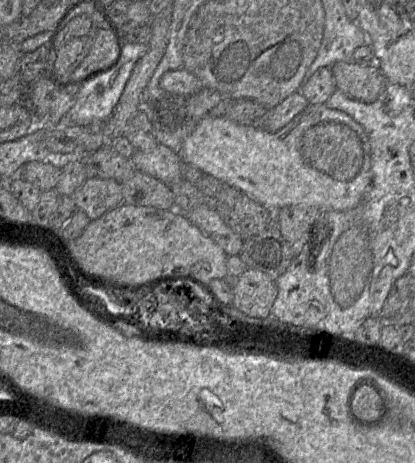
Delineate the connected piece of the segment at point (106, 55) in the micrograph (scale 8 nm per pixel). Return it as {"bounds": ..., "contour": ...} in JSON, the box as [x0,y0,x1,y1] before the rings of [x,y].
{"bounds":[71,28,121,78],"contour":[[[96,28],[94,35],[89,54],[71,74],[72,78],[79,78],[95,69],[108,66],[119,57],[121,41],[118,42],[109,29]]]}

